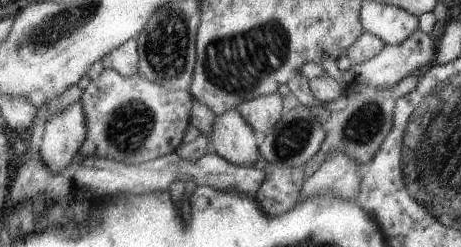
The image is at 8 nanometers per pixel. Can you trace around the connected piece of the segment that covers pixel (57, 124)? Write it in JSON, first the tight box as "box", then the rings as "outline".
{"box":[40,101,86,175],"outline":[[[80,101],[60,111],[56,117],[49,114],[45,117],[40,159],[52,173],[65,175],[86,139],[84,107]]]}

